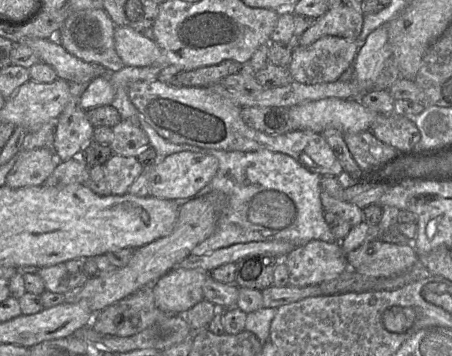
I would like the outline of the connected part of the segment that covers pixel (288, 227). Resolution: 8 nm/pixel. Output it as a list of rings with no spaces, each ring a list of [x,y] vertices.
[[[159,65],[124,66],[118,71],[107,73],[116,91],[111,105],[119,111],[123,120],[137,114],[140,127],[147,134],[149,145],[156,150],[158,159],[181,151],[212,155],[217,158],[219,162],[217,173],[196,197],[211,191],[222,191],[227,195],[228,203],[218,218],[213,234],[194,247],[191,255],[201,256],[233,244],[253,241],[282,240],[292,243],[295,247],[305,245],[312,240],[337,242],[324,219],[324,209],[320,199],[321,176],[308,171],[292,157],[267,149],[242,152],[176,144],[162,137],[148,124],[130,101],[128,88],[135,81],[158,80],[162,67]]]

